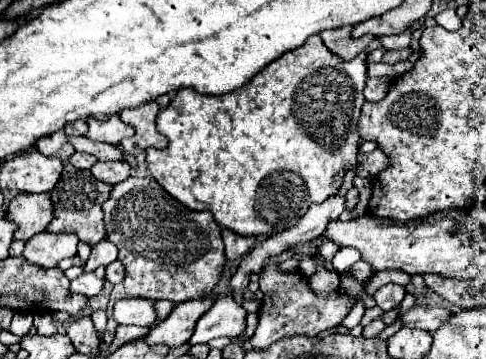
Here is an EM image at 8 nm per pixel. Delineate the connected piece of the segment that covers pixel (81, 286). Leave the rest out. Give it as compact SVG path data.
M97 268L95 272L83 272L79 278L71 282L71 292L83 296L97 296L105 284L105 268Z

